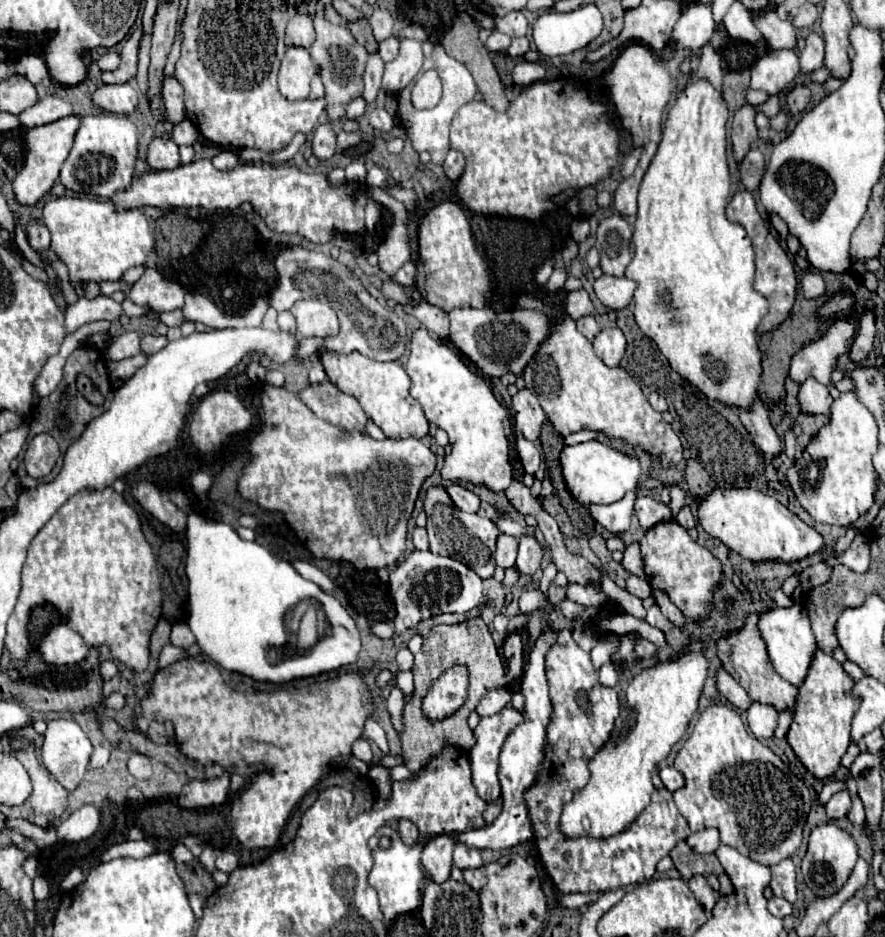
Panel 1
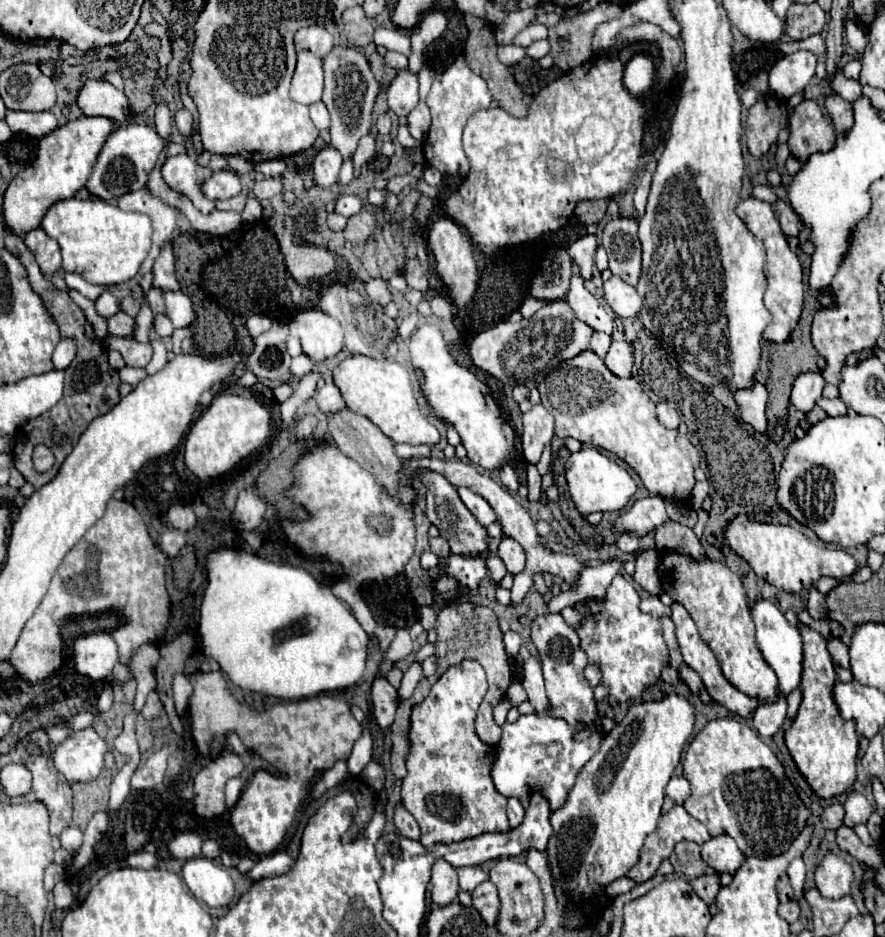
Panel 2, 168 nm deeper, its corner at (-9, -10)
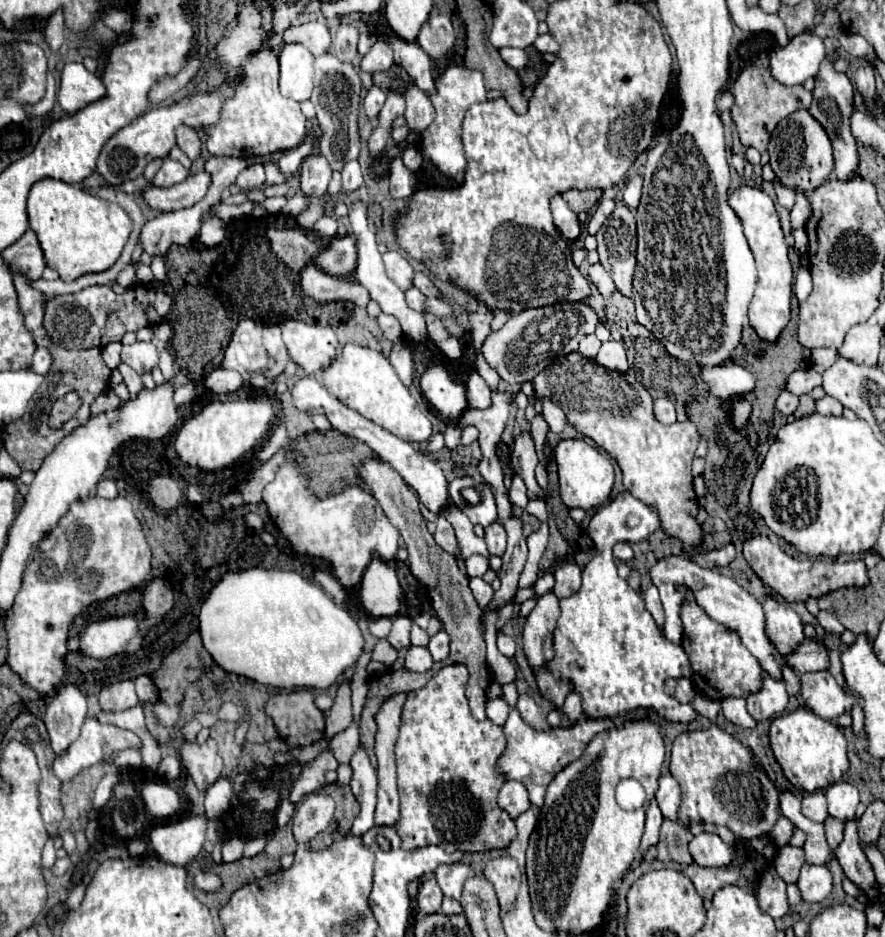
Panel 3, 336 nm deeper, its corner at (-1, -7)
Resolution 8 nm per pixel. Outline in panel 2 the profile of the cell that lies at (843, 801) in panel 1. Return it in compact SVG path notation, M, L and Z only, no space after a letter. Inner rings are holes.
M842 804L828 806L822 814L822 824L828 830L838 830L844 824L844 806Z

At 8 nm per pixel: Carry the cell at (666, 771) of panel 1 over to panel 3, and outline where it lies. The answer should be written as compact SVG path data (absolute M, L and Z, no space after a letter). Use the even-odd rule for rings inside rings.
M662 775L658 783L660 783L660 787L656 791L658 807L666 819L676 821L676 813L678 813L678 805L680 805L678 781L672 775Z

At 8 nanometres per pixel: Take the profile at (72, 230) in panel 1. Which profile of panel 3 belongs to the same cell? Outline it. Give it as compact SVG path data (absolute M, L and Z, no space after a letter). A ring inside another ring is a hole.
M40 179L28 193L28 223L36 233L46 265L58 271L62 281L72 281L86 273L106 271L120 257L132 221L126 211L90 191L58 179Z

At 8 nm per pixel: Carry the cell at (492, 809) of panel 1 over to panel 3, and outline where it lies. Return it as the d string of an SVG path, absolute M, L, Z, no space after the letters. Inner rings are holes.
M512 779L504 781L498 803L508 815L512 815L512 819L516 819L518 815L522 815L524 811L528 811L532 807L526 785L522 785L520 781L512 781Z

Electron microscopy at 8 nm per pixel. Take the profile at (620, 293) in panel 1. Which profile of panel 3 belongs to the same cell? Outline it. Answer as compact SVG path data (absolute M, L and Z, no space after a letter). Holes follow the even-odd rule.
M600 263L590 265L588 275L590 275L592 283L598 287L598 291L600 291L604 297L610 297L610 295L612 295L612 291L616 289L616 287L614 287L614 283L612 283L612 277L608 275L608 271L606 271Z

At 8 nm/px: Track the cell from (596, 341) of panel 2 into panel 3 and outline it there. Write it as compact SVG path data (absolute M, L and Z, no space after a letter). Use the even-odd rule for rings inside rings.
M586 335L582 341L580 341L580 349L578 353L582 353L586 359L594 359L596 353L600 349L600 341L596 339L596 335Z

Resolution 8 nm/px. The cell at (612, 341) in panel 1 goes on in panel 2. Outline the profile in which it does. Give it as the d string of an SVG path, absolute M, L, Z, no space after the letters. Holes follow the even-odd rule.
M612 342L610 350L608 350L606 358L604 358L604 364L618 378L630 378L632 364L634 364L632 348L626 342Z

